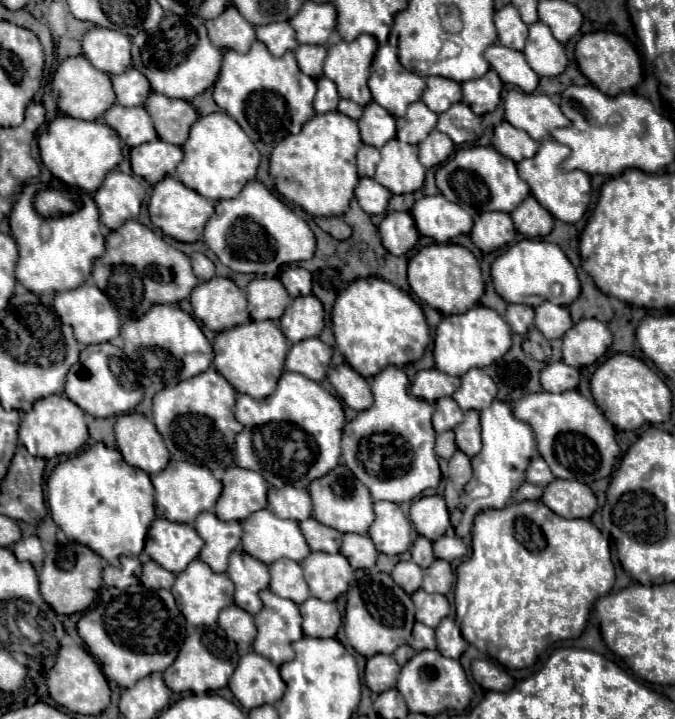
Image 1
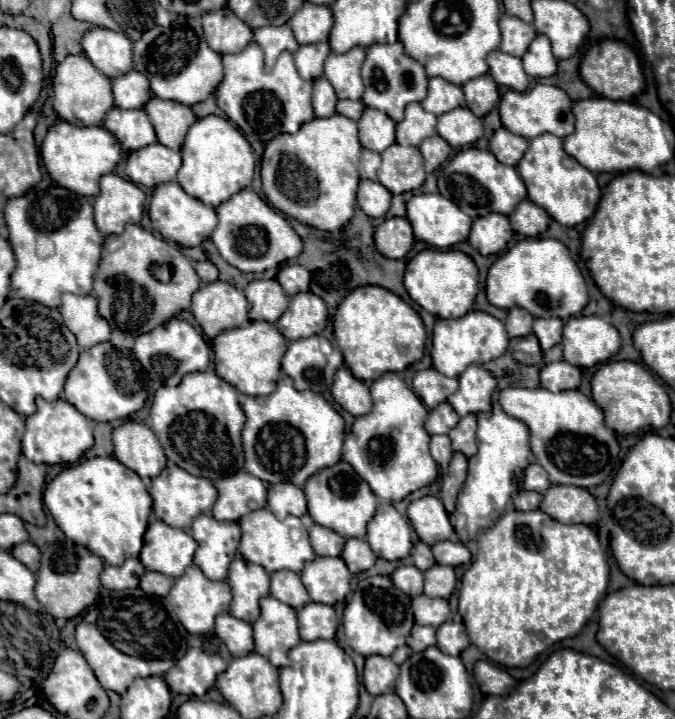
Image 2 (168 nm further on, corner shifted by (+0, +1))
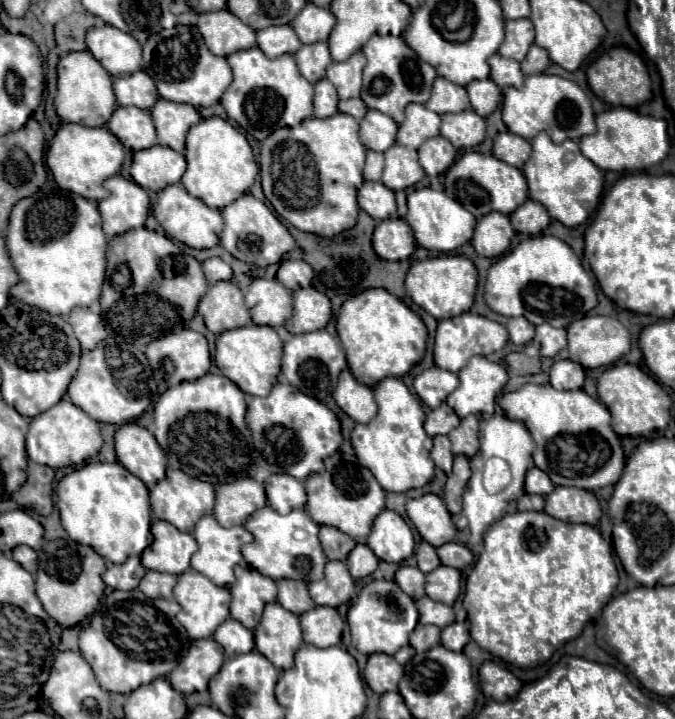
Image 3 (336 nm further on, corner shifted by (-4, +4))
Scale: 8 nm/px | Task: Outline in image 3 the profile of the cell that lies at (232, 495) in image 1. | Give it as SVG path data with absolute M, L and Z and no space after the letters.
M240 478L236 482L222 484L216 488L214 518L228 528L244 524L252 512L264 506L266 506L264 486L254 478Z

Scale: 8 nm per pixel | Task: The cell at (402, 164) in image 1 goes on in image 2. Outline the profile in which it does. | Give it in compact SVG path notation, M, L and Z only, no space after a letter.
M394 143L382 153L378 181L390 193L406 193L418 189L424 179L424 161L420 157L420 151L416 151L414 147L402 147Z

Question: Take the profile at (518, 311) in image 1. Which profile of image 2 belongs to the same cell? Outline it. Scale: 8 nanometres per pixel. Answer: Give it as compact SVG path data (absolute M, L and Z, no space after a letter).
M510 309L506 319L506 331L510 337L526 337L532 333L534 317L530 313L524 313L524 309Z

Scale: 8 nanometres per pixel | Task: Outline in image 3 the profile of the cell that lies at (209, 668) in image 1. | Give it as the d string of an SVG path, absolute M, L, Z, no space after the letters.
M204 638L200 642L202 644L192 644L188 648L180 666L176 666L176 670L168 676L172 688L182 694L204 692L208 688L208 680L224 664L224 650L220 650L216 640Z

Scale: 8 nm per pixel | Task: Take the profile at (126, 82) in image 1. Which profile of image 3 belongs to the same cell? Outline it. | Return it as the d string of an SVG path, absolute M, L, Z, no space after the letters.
M142 70L130 76L114 78L114 94L120 106L136 106L142 110L150 110L160 98L154 80Z

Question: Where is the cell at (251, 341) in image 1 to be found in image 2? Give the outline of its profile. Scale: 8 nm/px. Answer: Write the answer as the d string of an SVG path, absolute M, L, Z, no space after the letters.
M252 321L246 327L236 327L222 331L212 339L214 369L216 373L234 385L244 395L270 395L276 389L280 377L280 361L286 349L286 339L276 329L276 325L266 321Z

